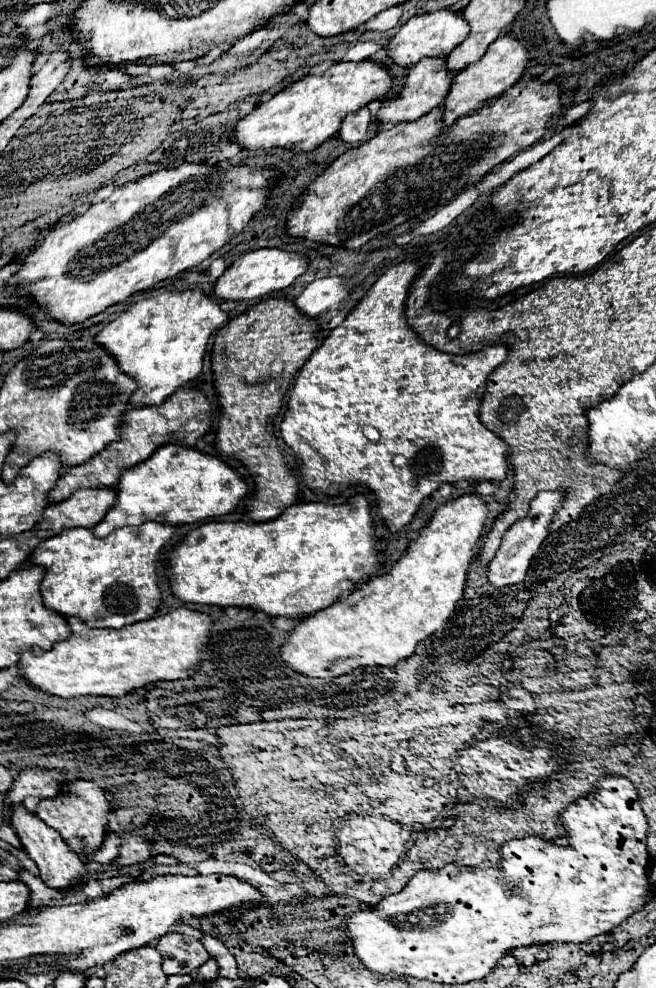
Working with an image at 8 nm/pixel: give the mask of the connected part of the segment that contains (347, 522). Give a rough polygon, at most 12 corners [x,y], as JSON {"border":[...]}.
{"border":[[364,493],[210,521],[170,555],[190,603],[308,617],[386,559]]}

